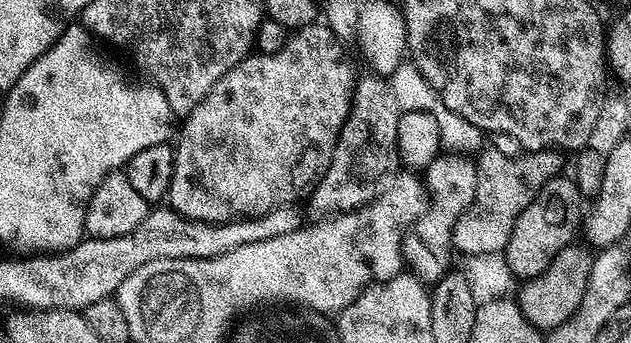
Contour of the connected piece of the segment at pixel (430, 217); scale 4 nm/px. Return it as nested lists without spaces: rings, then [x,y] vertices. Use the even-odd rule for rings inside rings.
[[[455,152],[440,154],[425,168],[424,174],[423,182],[429,193],[429,205],[403,238],[403,259],[416,278],[425,284],[434,284],[452,267],[450,264],[455,255],[456,224],[476,195],[475,162]]]

